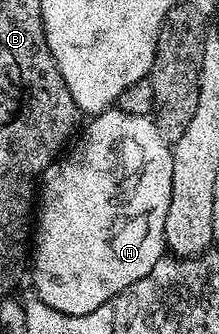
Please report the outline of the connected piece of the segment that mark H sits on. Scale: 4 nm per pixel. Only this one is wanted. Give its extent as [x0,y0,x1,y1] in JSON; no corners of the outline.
[33,109,173,315]

